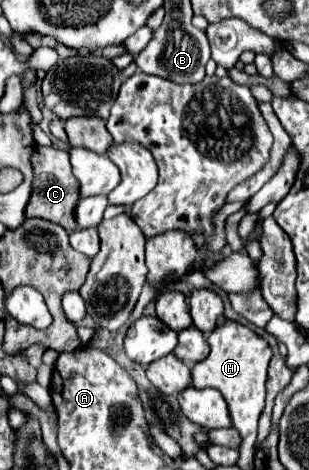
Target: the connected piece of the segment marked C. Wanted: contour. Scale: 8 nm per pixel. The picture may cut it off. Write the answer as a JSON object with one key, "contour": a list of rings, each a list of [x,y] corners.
{"contour":[[[37,147],[37,151],[31,155],[31,163],[33,163],[33,195],[25,209],[25,217],[47,219],[51,223],[61,225],[67,233],[75,231],[77,223],[73,213],[79,201],[79,183],[71,169],[69,151],[57,147]]]}

